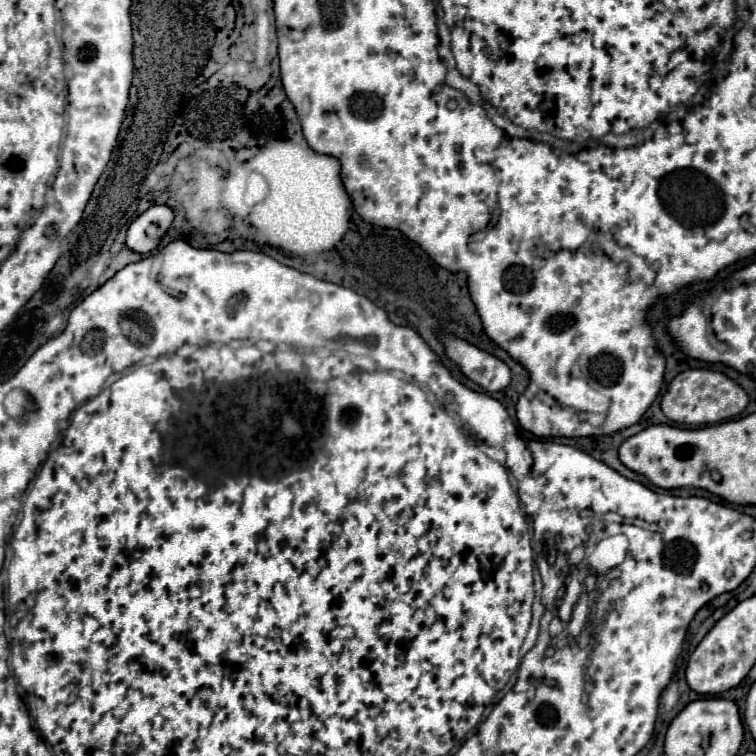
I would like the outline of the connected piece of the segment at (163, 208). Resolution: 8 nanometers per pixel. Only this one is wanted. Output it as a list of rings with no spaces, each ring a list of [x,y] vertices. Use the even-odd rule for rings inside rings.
[[[153,205],[139,215],[127,231],[127,247],[137,253],[149,253],[159,247],[161,237],[173,223],[173,211],[167,205]]]

